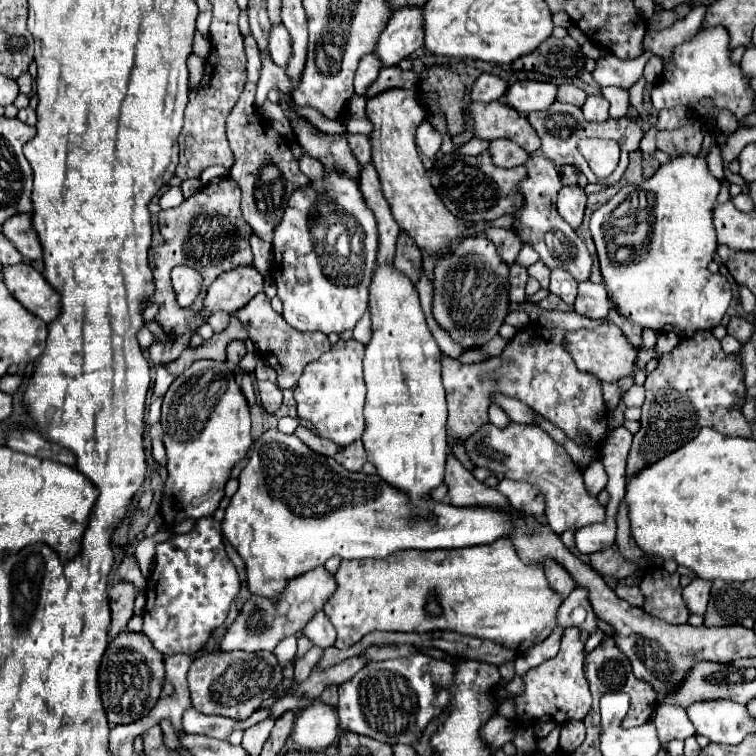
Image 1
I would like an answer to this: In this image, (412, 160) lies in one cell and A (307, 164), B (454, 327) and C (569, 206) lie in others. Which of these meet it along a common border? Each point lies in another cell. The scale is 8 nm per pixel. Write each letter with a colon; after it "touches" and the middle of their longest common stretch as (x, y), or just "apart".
A: apart
B: touches (453, 244)
C: apart

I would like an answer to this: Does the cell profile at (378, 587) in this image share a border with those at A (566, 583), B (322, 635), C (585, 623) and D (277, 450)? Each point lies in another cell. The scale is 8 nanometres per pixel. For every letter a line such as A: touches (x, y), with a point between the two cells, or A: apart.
A: touches (549, 585)
B: touches (330, 623)
C: touches (556, 612)
D: touches (423, 549)

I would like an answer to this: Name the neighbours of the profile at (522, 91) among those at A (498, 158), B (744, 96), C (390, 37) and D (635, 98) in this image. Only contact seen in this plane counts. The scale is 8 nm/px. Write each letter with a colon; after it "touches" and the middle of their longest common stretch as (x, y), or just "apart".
A: apart
B: apart
C: apart
D: apart

